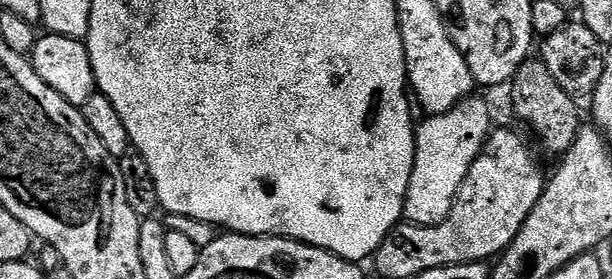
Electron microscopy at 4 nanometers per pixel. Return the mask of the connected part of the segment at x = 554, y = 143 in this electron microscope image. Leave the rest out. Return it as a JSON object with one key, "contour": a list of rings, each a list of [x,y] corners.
{"contour":[[[529,59],[518,67],[518,71],[512,76],[510,90],[512,89],[512,109],[516,117],[524,125],[532,128],[531,136],[540,140],[539,148],[548,153],[563,155],[570,151],[578,131],[582,127],[580,121],[580,109],[577,98],[570,96],[550,75],[546,63],[539,59]]]}

